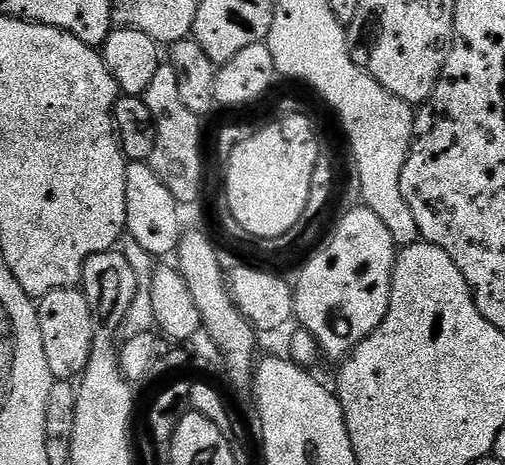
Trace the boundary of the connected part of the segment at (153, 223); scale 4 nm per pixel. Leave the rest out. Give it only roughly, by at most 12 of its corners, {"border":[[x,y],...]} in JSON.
{"border":[[146,160],[127,166],[130,240],[152,258],[179,247],[181,206]]}

